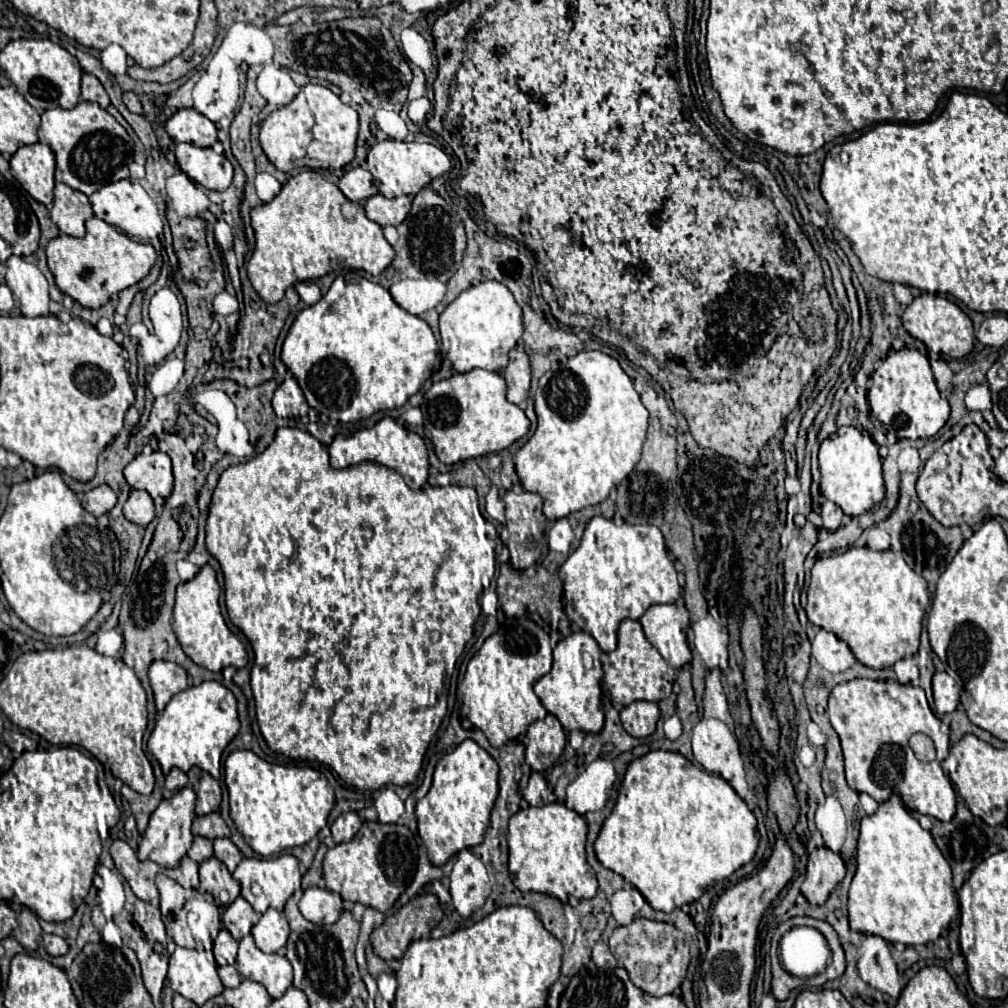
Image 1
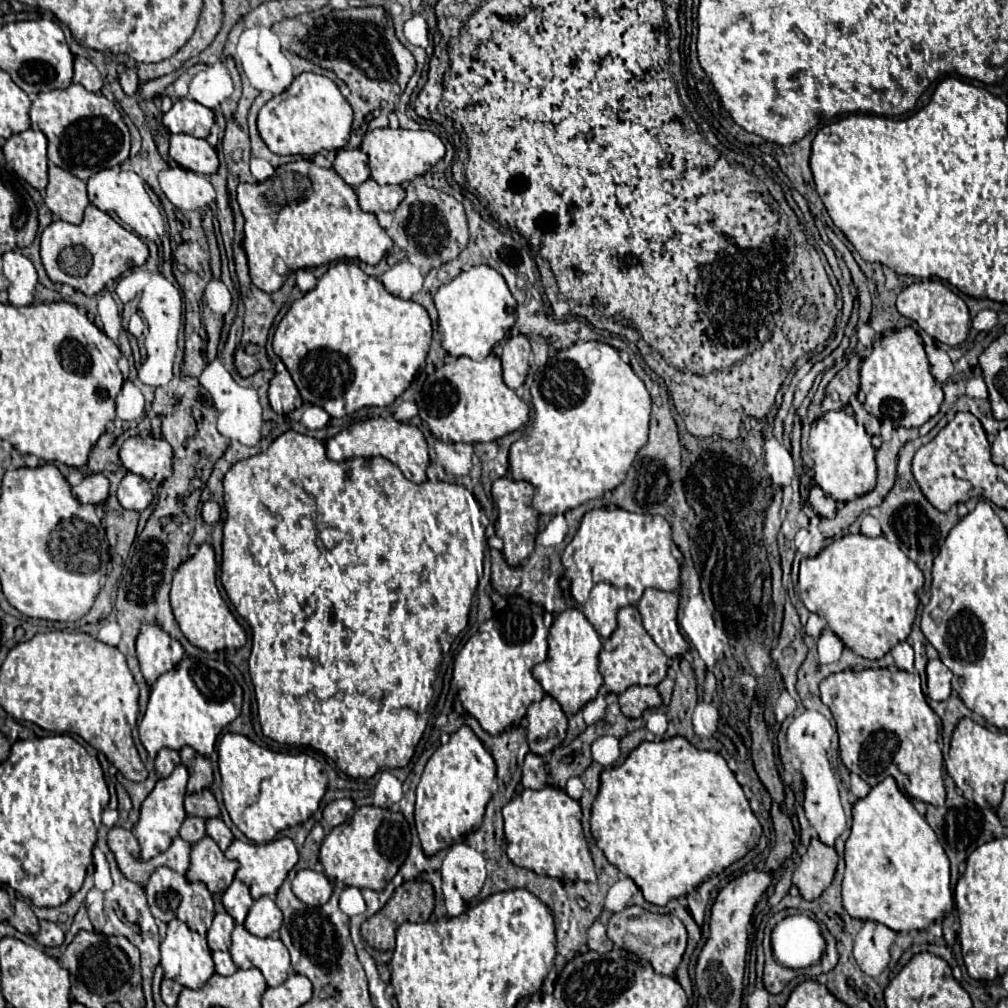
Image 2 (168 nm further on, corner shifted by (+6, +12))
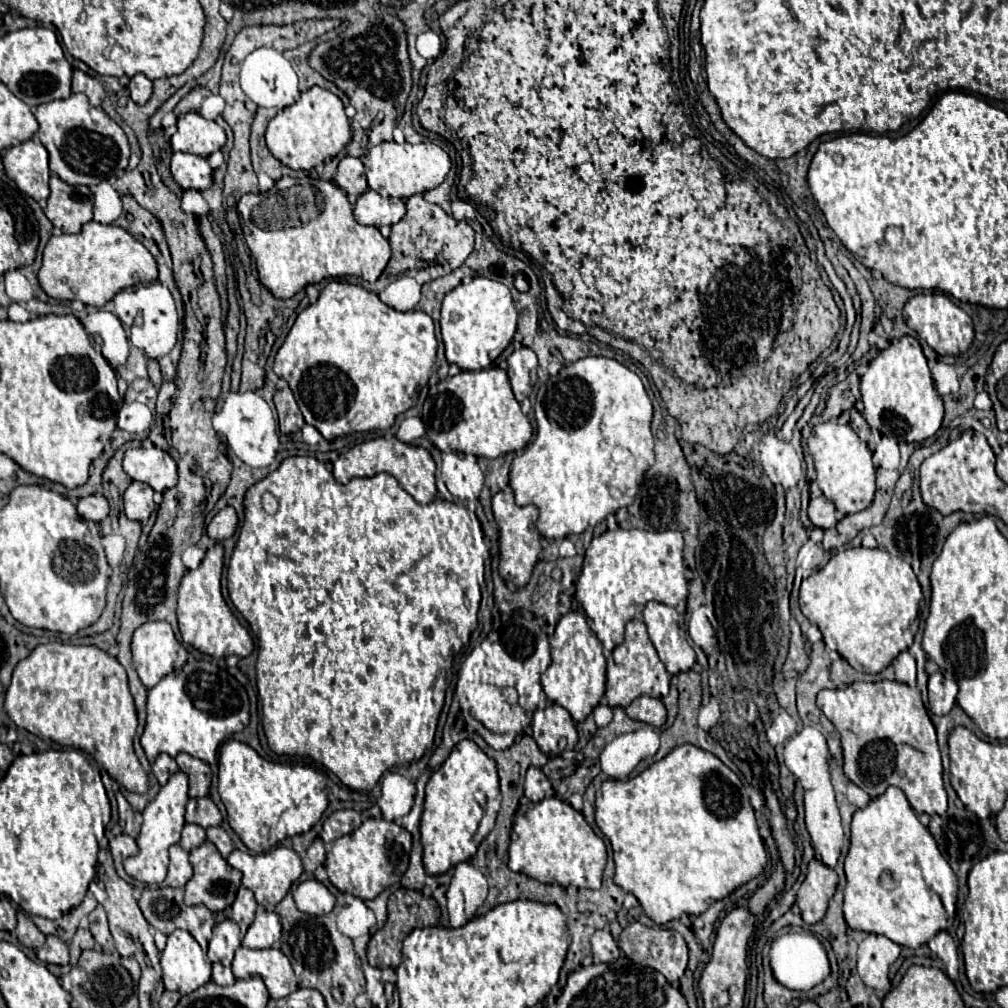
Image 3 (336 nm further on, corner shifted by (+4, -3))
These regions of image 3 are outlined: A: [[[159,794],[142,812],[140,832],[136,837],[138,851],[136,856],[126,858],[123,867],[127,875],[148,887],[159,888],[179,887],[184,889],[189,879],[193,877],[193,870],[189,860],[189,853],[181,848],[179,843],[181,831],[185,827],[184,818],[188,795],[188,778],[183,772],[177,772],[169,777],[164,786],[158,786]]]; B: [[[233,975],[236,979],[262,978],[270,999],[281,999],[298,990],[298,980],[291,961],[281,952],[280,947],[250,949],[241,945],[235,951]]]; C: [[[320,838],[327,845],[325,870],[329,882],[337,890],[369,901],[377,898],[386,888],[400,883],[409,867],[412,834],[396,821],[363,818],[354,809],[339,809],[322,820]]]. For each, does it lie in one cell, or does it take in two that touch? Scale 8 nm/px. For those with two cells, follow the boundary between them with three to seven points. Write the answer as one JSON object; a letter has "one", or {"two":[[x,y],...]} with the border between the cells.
{"A":{"two":[[177,843],[174,843],[169,848],[166,874],[157,886]]},"B":"one","C":{"two":[[363,818],[356,828],[335,839],[327,846]]}}

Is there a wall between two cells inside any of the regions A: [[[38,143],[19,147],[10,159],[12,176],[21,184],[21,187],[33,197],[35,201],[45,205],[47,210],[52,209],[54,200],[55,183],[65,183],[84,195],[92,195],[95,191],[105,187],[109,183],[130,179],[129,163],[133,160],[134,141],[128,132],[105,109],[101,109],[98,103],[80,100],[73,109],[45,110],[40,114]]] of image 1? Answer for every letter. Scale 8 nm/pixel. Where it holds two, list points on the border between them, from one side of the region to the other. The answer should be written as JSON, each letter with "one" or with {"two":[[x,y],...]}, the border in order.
{"A":{"two":[[40,139],[54,155],[55,182]]}}

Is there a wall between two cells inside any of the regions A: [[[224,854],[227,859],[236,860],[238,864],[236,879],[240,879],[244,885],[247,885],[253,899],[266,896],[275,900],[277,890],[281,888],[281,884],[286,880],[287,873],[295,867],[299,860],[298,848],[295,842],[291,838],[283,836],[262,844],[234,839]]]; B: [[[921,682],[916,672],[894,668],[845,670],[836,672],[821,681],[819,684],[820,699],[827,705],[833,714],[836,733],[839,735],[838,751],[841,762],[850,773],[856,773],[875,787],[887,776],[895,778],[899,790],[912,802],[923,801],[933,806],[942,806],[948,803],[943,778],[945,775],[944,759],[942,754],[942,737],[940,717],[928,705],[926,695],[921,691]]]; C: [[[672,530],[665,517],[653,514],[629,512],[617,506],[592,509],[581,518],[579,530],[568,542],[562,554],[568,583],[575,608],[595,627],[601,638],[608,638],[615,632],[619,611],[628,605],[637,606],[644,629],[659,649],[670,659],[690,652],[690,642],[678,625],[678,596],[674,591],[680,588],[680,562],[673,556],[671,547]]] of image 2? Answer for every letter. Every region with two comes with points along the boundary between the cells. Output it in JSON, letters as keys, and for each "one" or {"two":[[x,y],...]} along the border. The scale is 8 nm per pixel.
{"A":"one","B":"one","C":{"two":[[673,592],[648,587],[636,602],[637,605]]}}

